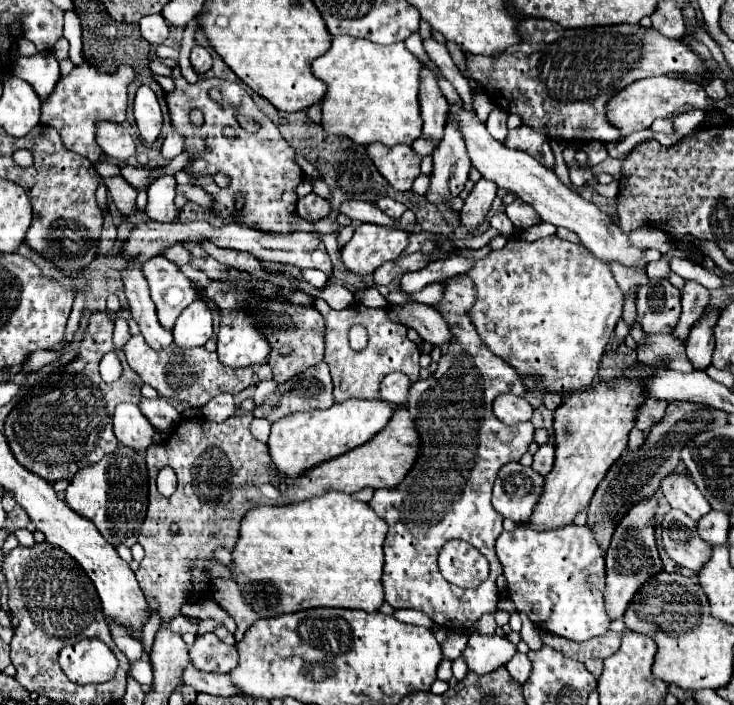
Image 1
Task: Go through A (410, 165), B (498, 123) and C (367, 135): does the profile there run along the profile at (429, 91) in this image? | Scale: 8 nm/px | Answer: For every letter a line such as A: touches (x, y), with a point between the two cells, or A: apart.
A: apart
B: apart
C: touches (419, 101)

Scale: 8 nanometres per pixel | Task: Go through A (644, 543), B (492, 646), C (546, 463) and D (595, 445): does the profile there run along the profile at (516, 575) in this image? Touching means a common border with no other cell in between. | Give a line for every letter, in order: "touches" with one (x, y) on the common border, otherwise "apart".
A: touches (604, 588)
B: apart
C: apart
D: touches (548, 529)

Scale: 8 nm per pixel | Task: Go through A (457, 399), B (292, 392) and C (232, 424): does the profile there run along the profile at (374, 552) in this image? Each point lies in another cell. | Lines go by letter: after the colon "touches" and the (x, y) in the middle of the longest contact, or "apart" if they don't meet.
A: touches (382, 546)
B: apart
C: touches (284, 504)

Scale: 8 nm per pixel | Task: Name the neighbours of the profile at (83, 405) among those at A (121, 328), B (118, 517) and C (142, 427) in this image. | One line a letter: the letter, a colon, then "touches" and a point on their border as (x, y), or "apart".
A: touches (112, 336)
B: touches (94, 462)
C: touches (112, 418)

